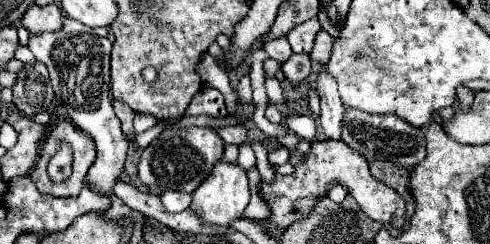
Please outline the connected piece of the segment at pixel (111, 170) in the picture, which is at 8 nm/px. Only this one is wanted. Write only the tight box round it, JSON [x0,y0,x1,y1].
[29,17,129,191]

